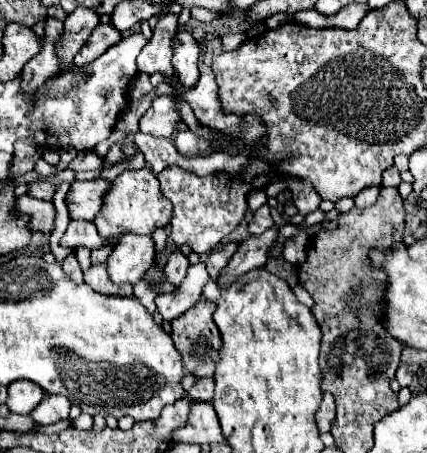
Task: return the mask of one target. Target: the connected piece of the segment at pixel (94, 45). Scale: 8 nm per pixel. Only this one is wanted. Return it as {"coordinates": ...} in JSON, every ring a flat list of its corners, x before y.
{"coordinates":[[99,24,95,26,93,34,85,42,85,46,75,56,75,66,87,66,89,62,97,60,107,48,117,44,121,40,121,32,115,30,111,24]]}

